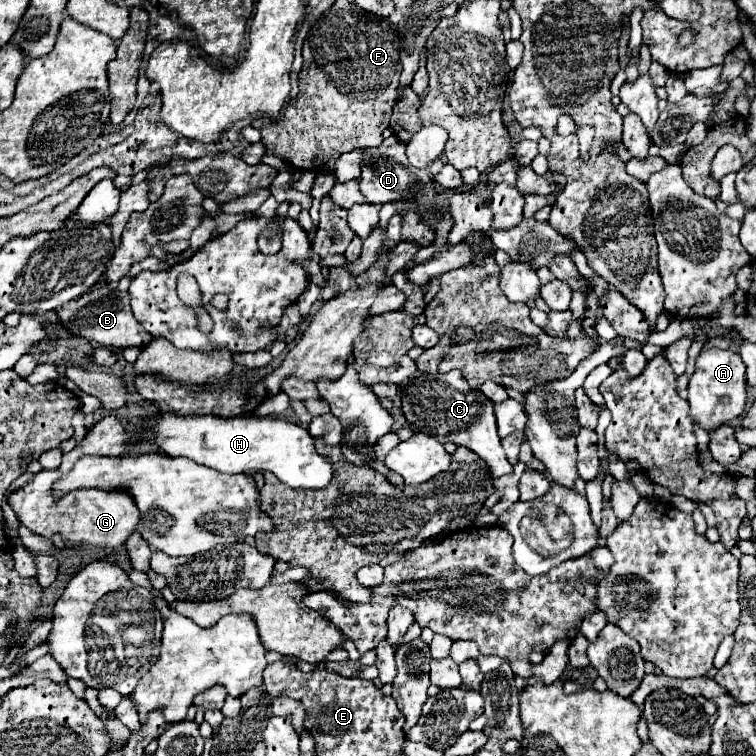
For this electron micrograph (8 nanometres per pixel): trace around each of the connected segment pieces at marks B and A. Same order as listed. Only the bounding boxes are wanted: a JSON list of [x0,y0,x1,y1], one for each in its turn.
[[58,278,152,350],[688,348,746,432]]

